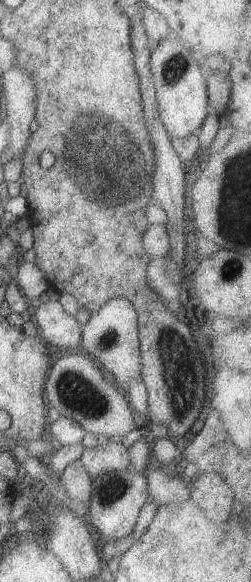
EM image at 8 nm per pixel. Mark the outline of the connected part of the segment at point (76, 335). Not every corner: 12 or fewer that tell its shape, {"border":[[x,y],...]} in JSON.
{"border":[[59,301],[32,311],[39,337],[63,352],[80,349],[81,327]]}

